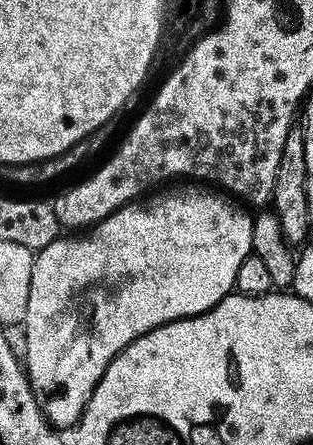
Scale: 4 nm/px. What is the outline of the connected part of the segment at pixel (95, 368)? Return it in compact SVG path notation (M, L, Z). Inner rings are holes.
M198 188L202 190L186 190L183 194L158 194L155 198L143 197L141 200L129 202L116 212L112 212L102 222L97 223L83 238L66 238L59 236L54 242L34 255L32 280L28 292L26 305L26 358L24 354L24 369L26 378L30 381L32 392L44 412L44 416L55 428L62 426L73 427L86 411L88 400L96 388L96 384L104 376L108 364L128 344L132 344L140 336L152 332L158 326L175 322L181 318L191 318L212 309L220 299L234 290L236 272L240 272L240 264L244 264L246 257L252 253L252 228L254 220L251 211L245 205L231 200L225 193L214 188Z

